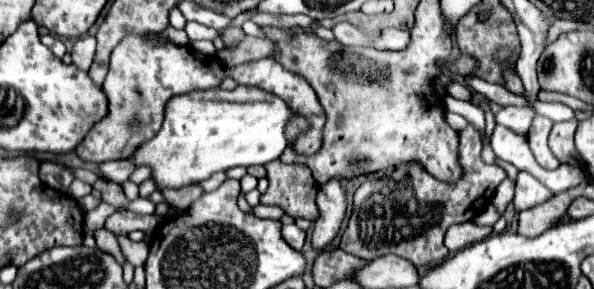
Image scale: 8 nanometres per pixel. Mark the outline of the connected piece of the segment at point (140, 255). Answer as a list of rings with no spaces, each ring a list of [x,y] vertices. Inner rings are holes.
[[[120,236],[120,248],[126,256],[126,260],[136,268],[136,266],[144,266],[146,258],[149,255],[149,245],[141,242],[132,242],[128,236]]]

